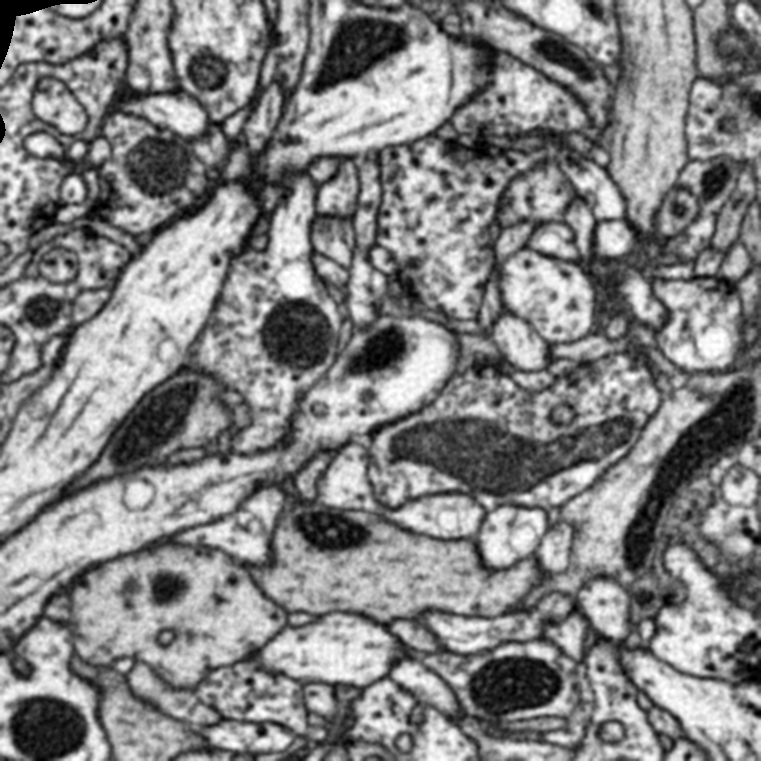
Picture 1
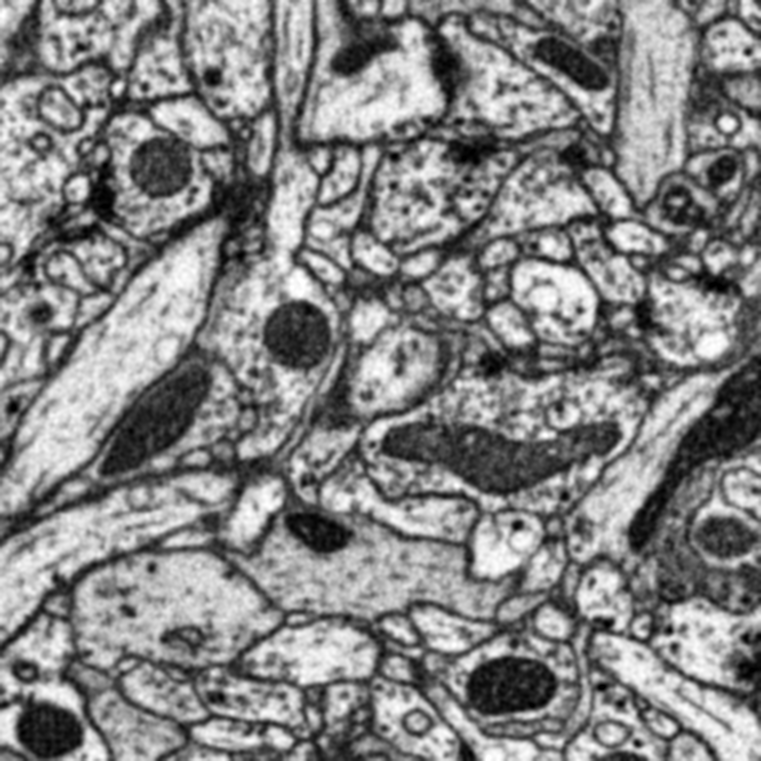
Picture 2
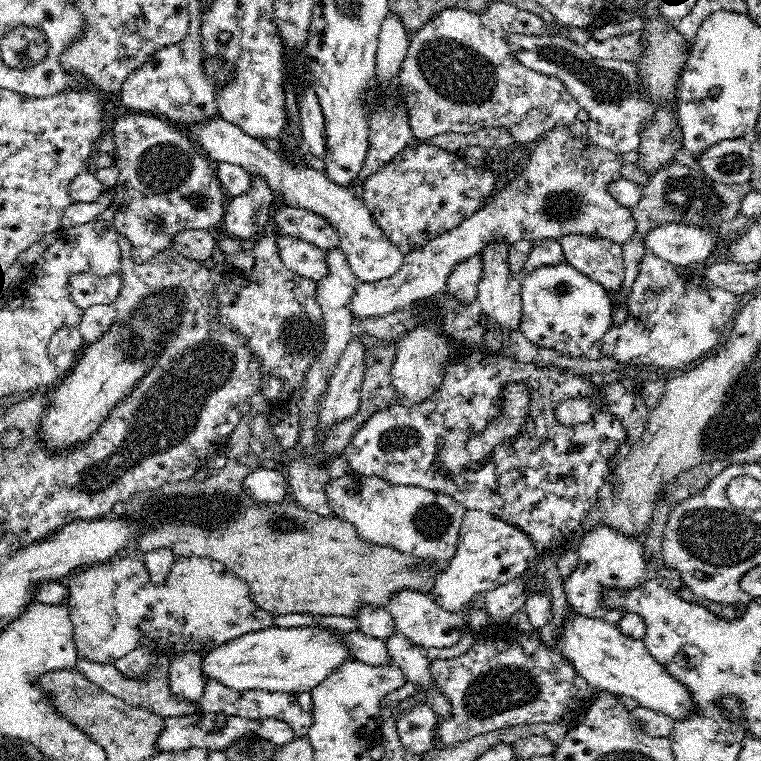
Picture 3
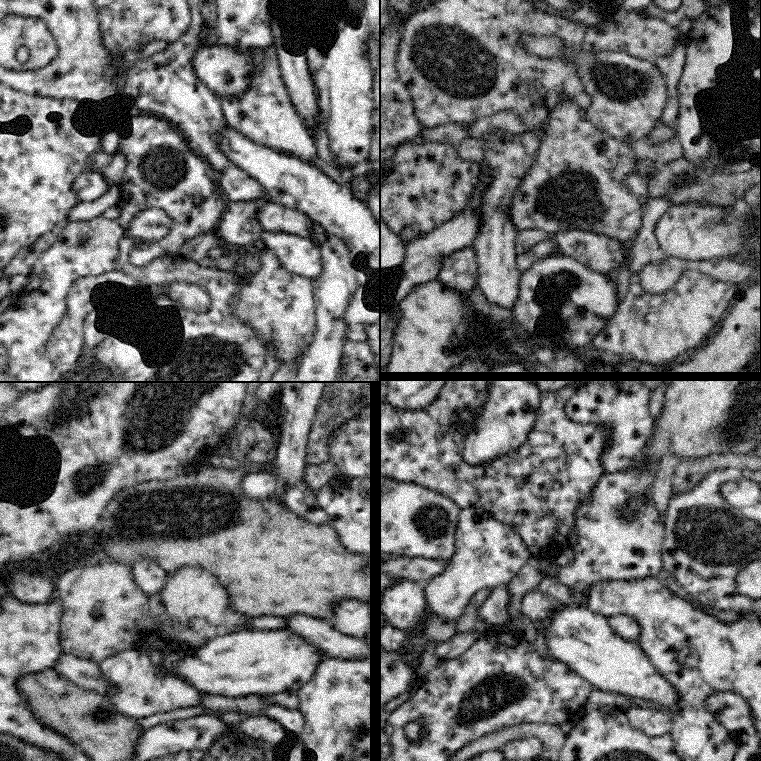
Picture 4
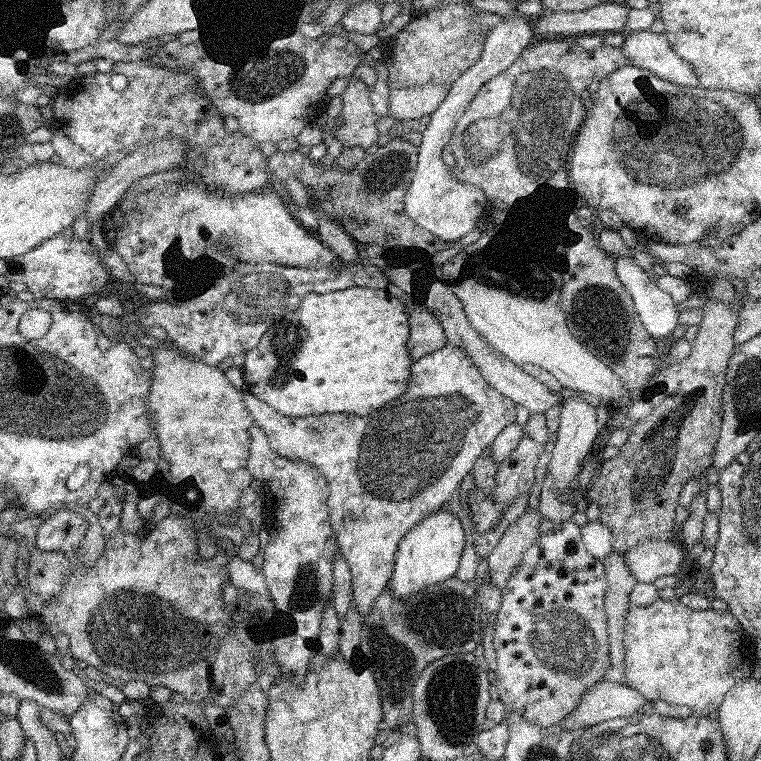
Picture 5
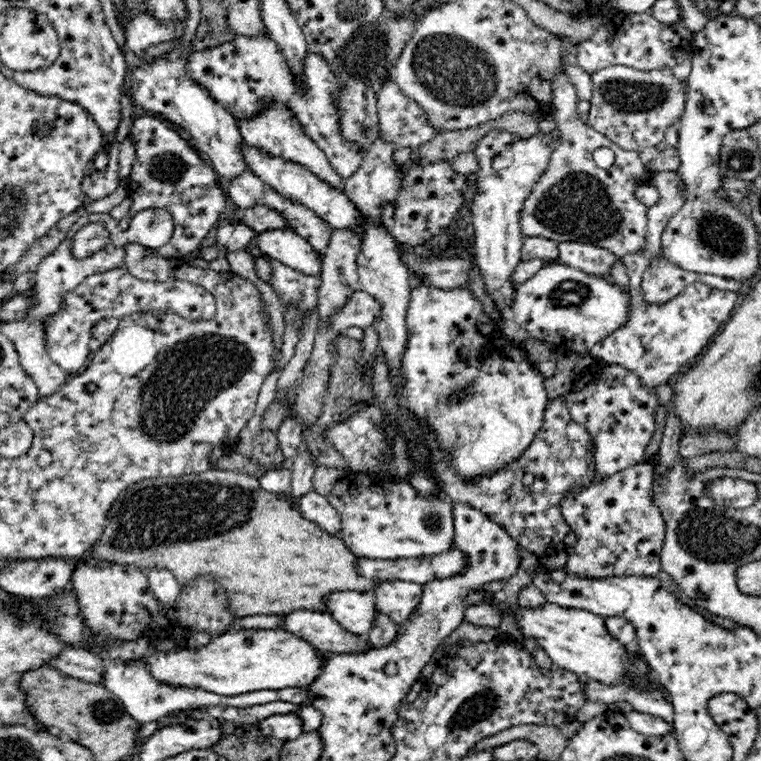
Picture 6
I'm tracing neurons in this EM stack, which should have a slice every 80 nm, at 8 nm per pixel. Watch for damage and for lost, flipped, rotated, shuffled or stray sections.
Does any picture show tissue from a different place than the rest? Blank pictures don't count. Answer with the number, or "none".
5

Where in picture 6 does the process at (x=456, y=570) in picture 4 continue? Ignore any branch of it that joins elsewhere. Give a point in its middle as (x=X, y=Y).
(x=360, y=702)

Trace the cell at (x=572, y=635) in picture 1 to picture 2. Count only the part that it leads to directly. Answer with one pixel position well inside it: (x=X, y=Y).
(x=551, y=622)

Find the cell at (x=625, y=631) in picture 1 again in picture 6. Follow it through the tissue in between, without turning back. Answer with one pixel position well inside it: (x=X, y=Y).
(x=620, y=532)

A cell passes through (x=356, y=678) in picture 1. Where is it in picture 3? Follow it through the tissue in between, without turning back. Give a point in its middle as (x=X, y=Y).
(x=296, y=660)

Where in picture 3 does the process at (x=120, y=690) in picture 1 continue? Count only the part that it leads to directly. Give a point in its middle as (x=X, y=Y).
(x=129, y=735)

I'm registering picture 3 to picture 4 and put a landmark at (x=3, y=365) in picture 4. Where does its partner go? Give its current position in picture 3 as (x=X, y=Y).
(x=5, y=365)

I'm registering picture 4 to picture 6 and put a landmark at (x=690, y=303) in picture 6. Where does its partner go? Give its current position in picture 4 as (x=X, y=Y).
(x=689, y=294)

